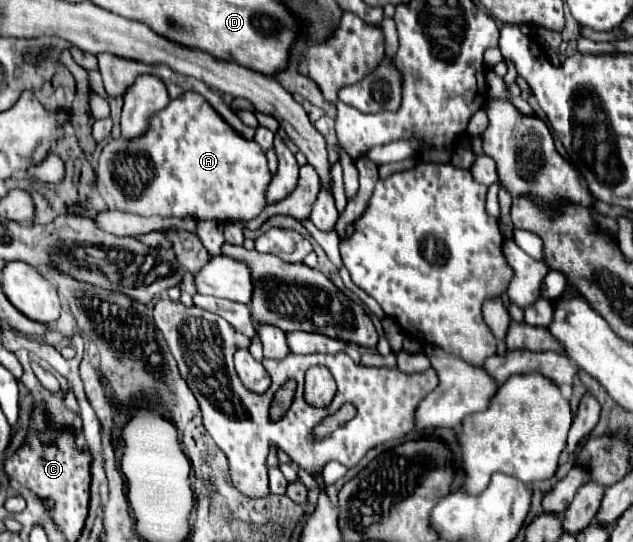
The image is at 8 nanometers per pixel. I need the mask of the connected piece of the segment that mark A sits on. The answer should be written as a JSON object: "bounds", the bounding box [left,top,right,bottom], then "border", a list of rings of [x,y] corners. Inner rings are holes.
{"bounds":[94,92,270,222],"border":[[[186,92],[172,100],[164,110],[156,112],[148,120],[148,130],[138,138],[116,138],[110,140],[98,158],[94,186],[102,192],[108,208],[136,216],[162,216],[162,218],[184,218],[194,216],[196,220],[236,222],[252,220],[266,206],[266,192],[260,192],[260,178],[268,180],[270,170],[266,154],[254,144],[236,134],[202,96]]]}

